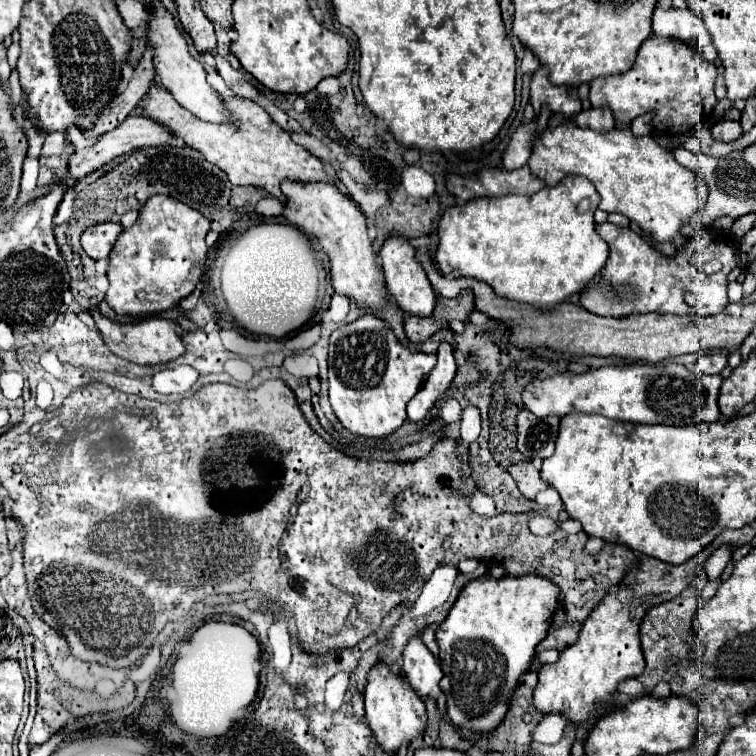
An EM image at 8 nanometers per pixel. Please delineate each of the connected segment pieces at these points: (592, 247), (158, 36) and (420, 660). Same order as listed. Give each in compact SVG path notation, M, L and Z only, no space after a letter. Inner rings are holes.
M568 176L554 188L542 188L532 196L502 196L474 200L464 206L454 206L444 212L438 222L438 250L436 268L452 278L476 278L492 286L498 296L506 300L520 300L520 304L536 304L542 312L566 302L568 296L584 290L588 280L594 280L608 260L608 244L596 234L594 212L600 197L592 184L582 176Z
M156 2L156 8L152 10L152 16L156 18L156 24L148 28L148 40L154 46L154 54L156 54L154 56L156 74L162 80L162 84L166 86L166 90L174 96L174 100L180 102L180 106L190 110L200 120L214 122L214 124L230 122L232 120L232 112L228 112L220 92L214 90L206 82L206 70L204 70L204 66L196 58L190 56L188 44L186 44L184 36L180 34L174 18L164 10L164 6L160 2Z
M412 638L406 646L402 670L408 684L412 686L412 690L416 690L418 696L438 700L440 696L438 682L442 678L442 668L418 638Z

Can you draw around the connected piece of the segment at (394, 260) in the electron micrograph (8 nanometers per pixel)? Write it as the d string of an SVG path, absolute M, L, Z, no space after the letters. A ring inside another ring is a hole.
M394 234L394 236L386 238L386 242L380 250L380 260L382 260L382 270L384 270L384 276L386 276L388 292L394 296L400 310L404 314L412 314L412 316L418 316L418 318L430 316L436 308L436 294L432 292L432 288L428 284L424 268L420 268L418 260L414 256L414 246L408 240Z

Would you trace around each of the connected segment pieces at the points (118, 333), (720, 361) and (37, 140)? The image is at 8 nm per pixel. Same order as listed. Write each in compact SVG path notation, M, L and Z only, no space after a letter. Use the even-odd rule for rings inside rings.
M92 310L90 312L96 320L96 328L100 330L104 342L108 344L108 348L120 356L120 358L126 358L134 364L164 364L164 362L170 362L170 360L176 360L178 356L182 356L186 352L184 348L184 342L182 338L178 336L176 328L178 324L174 320L166 320L166 318L148 318L148 320L142 320L142 322L136 322L136 324L116 324L108 318L104 318L98 310Z
M704 354L696 362L696 372L700 372L700 374L720 374L726 364L728 364L726 354Z
M26 120L26 136L28 136L28 154L34 158L40 158L40 148L44 144L44 136L32 128L32 124Z

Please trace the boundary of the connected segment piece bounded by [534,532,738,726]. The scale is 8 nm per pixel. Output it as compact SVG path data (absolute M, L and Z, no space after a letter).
M726 532L718 536L704 552L680 566L668 566L656 558L642 558L624 578L624 584L618 584L608 590L598 608L586 618L578 634L576 644L560 652L556 664L544 664L538 672L538 684L534 688L534 708L542 714L562 714L574 726L582 722L596 710L596 704L612 702L618 692L618 684L628 678L636 678L644 672L644 656L640 648L638 626L642 616L652 604L672 600L678 596L692 578L704 568L710 552L724 542L738 542L738 532Z

